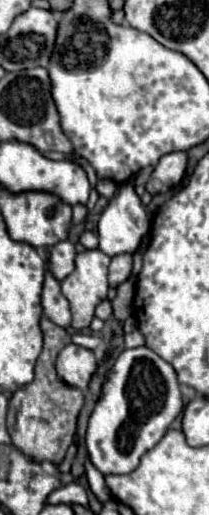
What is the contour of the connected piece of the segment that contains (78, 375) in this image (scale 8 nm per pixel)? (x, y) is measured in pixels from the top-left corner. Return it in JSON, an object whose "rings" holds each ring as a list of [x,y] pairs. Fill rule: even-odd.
{"rings":[[[68,344],[56,358],[56,372],[66,384],[86,392],[88,382],[96,372],[96,358],[92,350]]]}

